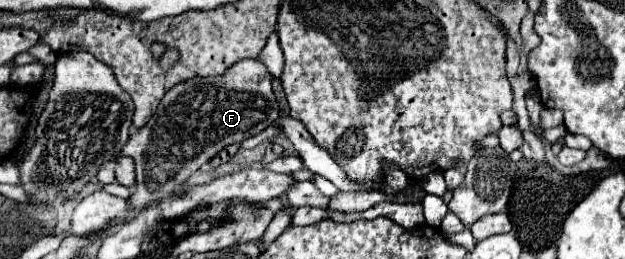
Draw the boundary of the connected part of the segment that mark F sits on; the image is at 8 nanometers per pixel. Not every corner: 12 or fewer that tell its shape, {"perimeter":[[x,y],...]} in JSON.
{"perimeter":[[256,59],[164,95],[122,155],[130,207],[278,119]]}

